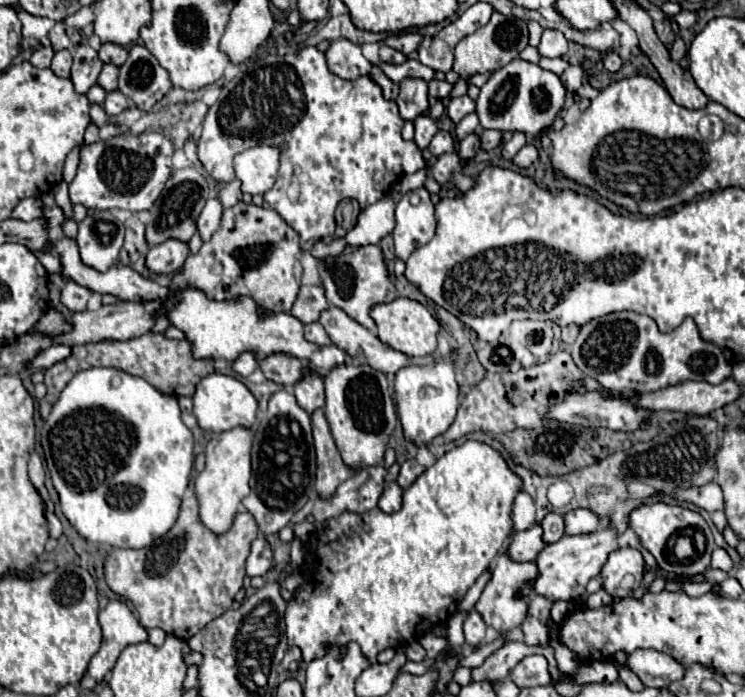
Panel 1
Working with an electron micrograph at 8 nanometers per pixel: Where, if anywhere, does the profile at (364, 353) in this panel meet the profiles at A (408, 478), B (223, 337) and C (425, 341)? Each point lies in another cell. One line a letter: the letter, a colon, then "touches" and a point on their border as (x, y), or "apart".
A: apart
B: touches (344, 350)
C: touches (393, 348)

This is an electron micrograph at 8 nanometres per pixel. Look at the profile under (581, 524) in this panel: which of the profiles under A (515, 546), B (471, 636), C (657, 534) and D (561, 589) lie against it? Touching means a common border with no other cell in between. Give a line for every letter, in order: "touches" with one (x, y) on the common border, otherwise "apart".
A: apart
B: apart
C: apart
D: touches (586, 532)

